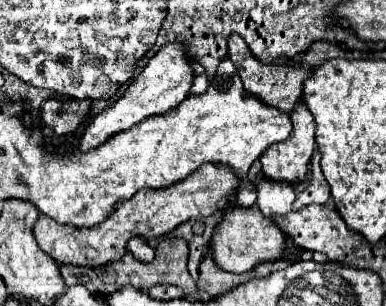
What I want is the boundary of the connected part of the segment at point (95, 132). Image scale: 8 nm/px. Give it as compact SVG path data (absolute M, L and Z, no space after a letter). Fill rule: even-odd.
M172 43L172 45L162 47L146 63L142 73L128 85L124 95L116 103L104 107L98 115L94 115L88 121L88 125L86 125L84 133L82 133L78 151L86 153L86 151L90 151L94 147L100 147L112 135L130 129L132 125L136 125L138 121L142 121L142 119L146 119L150 115L162 115L162 113L172 111L174 107L178 107L188 97L188 87L192 83L192 77L194 77L194 73L192 73L192 69L188 65L188 57L186 57L182 45Z

